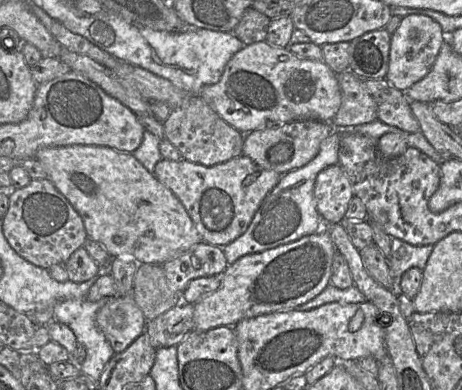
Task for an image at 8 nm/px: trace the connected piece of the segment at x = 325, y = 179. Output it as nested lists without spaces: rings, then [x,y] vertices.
[[[338,164],[318,173],[313,195],[316,209],[325,224],[342,223],[354,197],[351,184]]]

